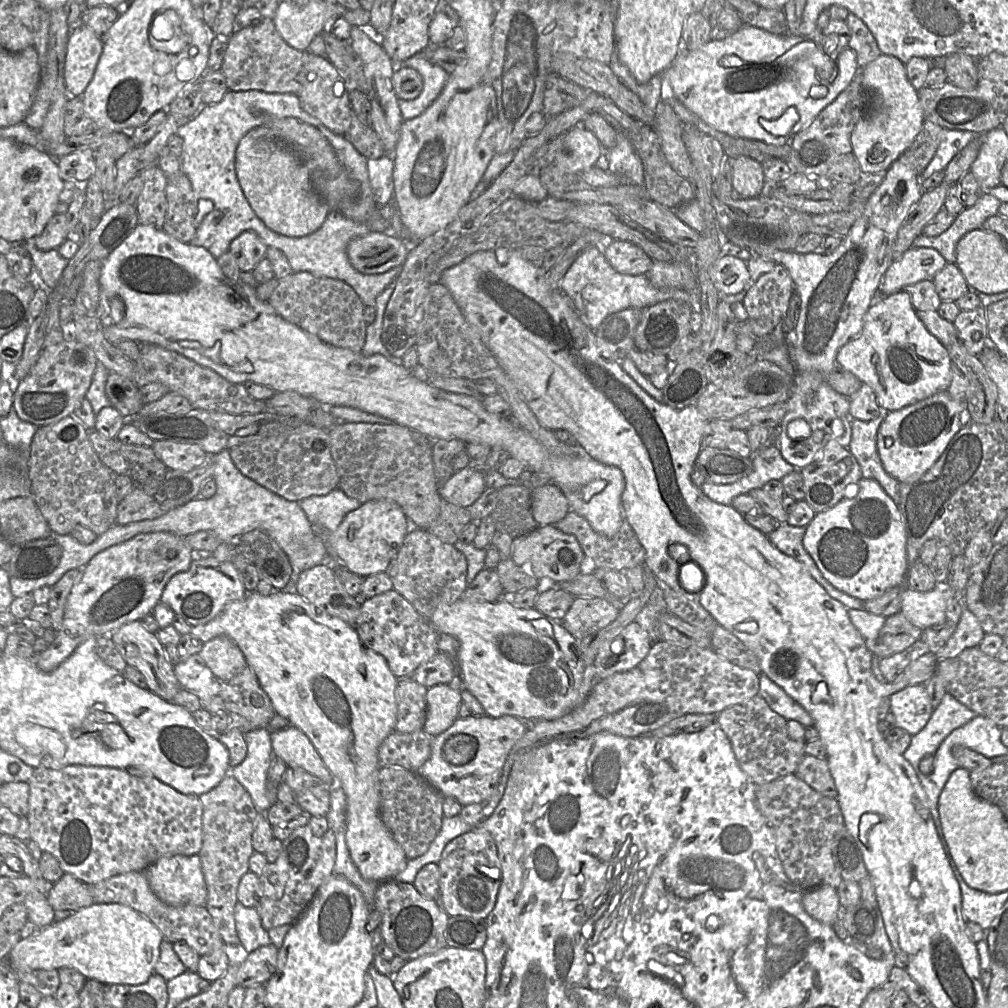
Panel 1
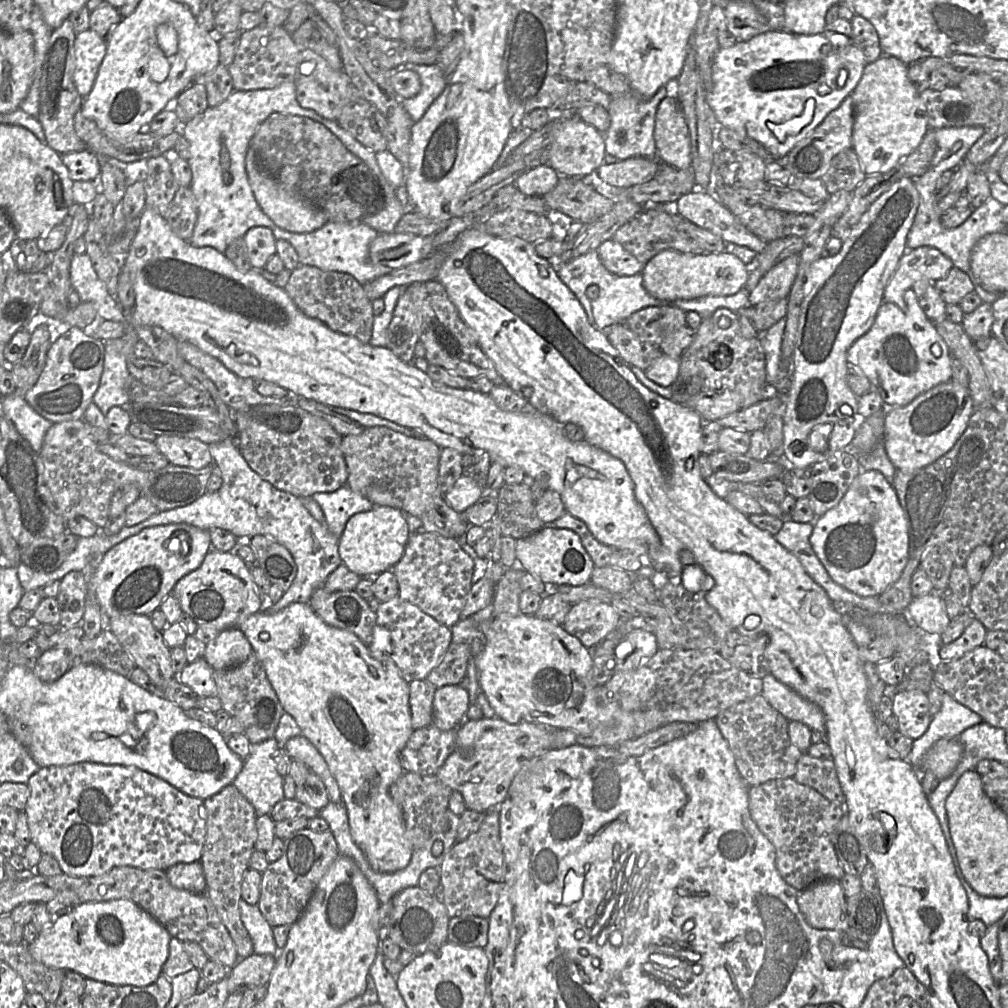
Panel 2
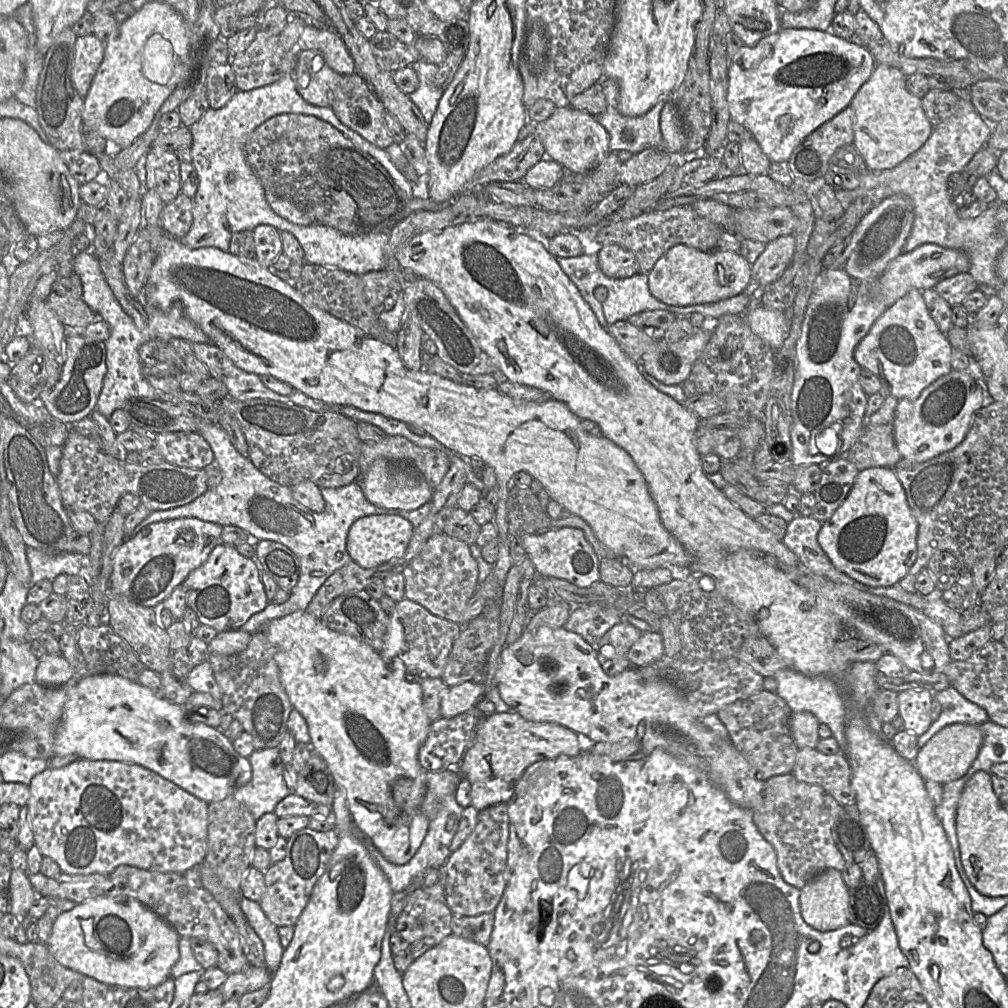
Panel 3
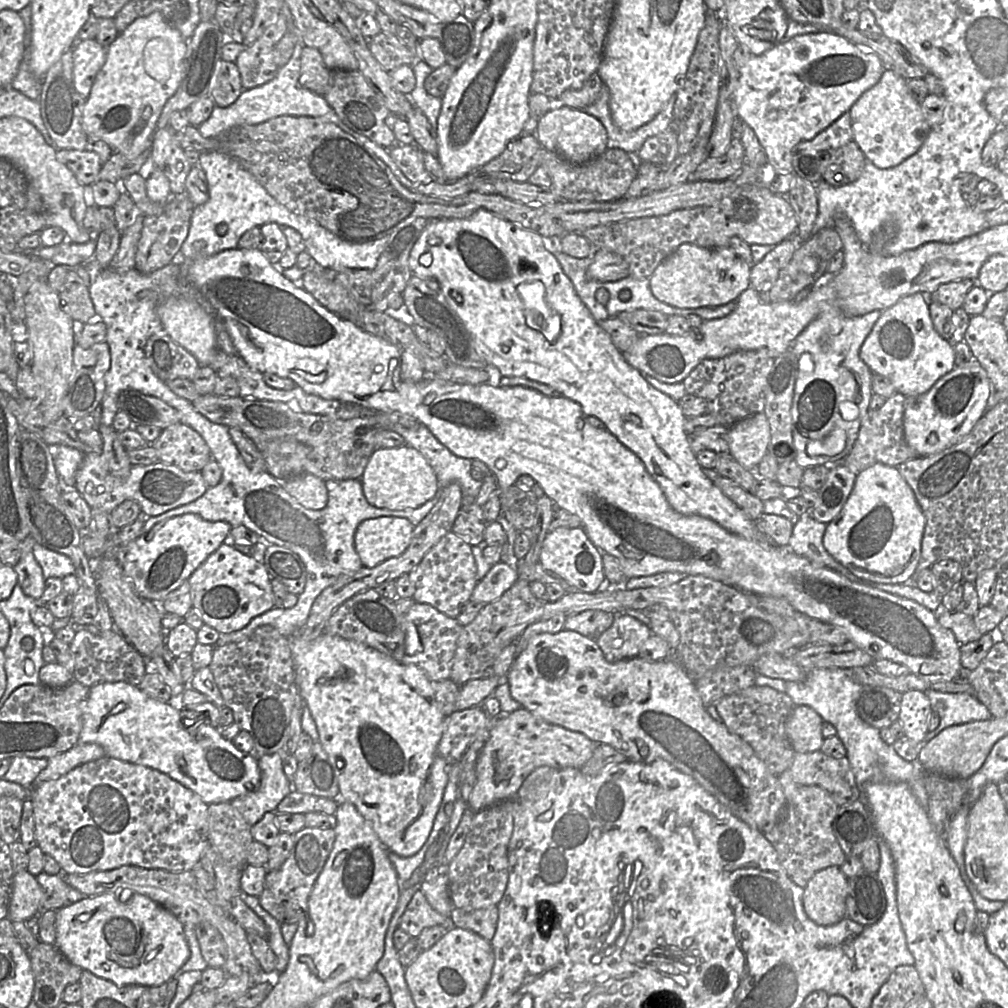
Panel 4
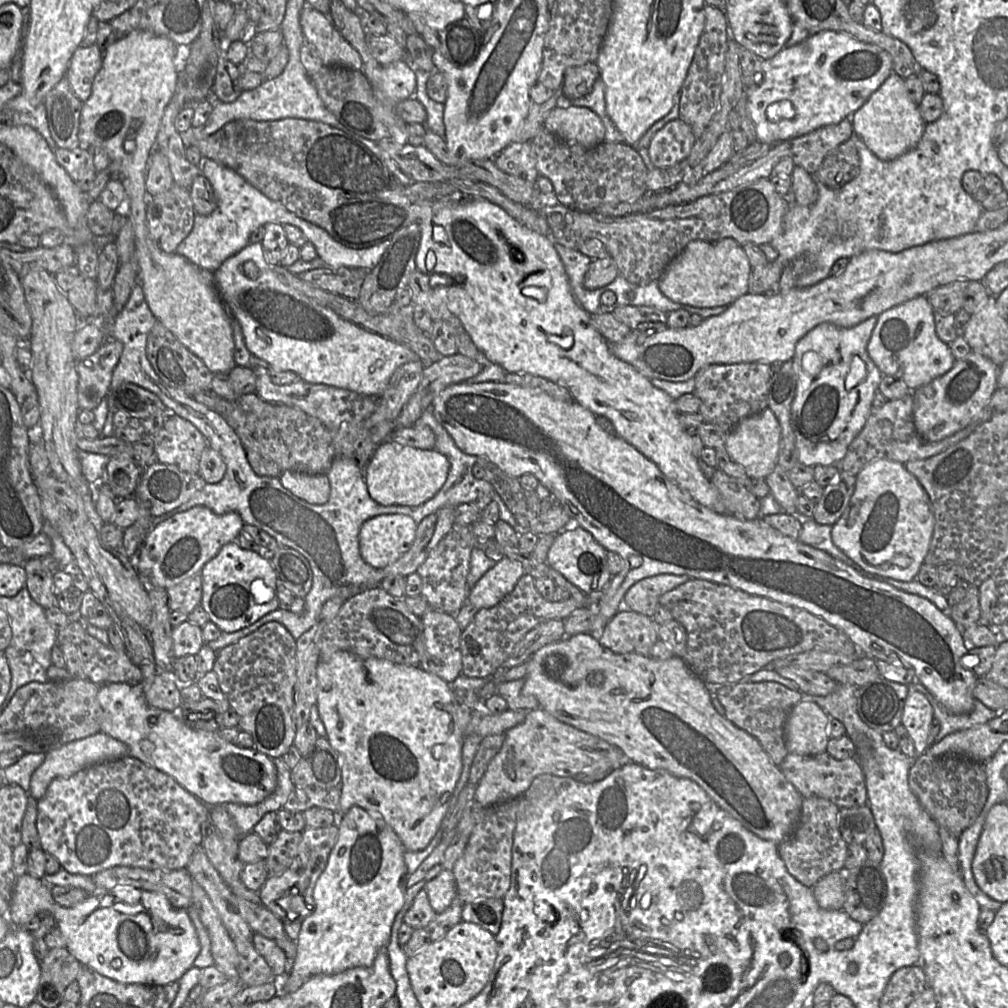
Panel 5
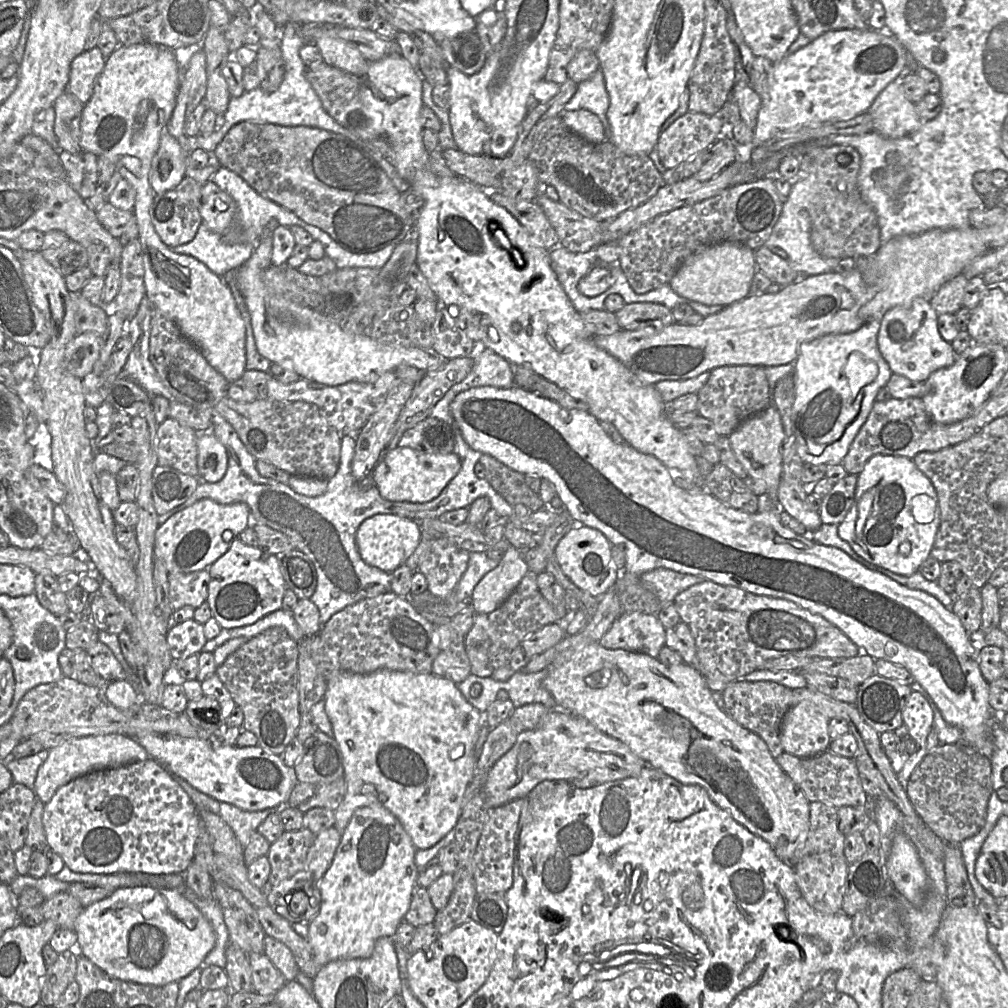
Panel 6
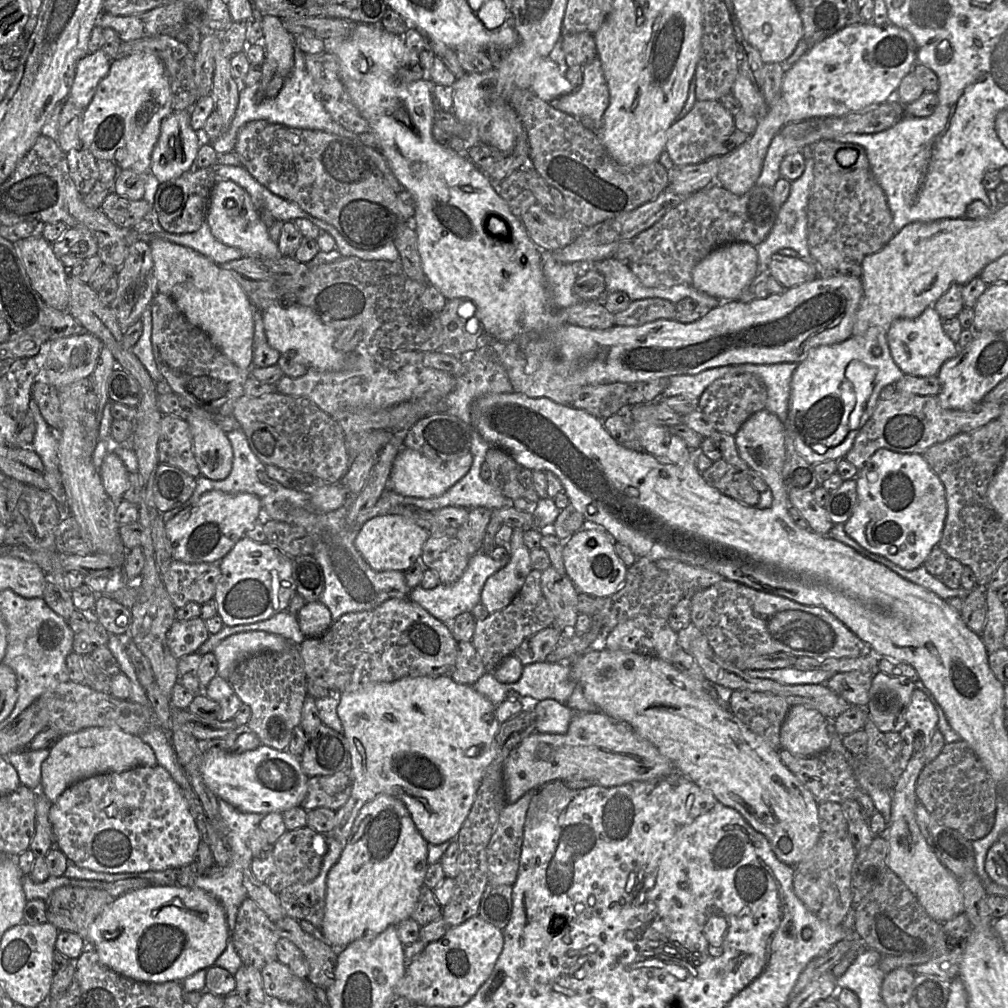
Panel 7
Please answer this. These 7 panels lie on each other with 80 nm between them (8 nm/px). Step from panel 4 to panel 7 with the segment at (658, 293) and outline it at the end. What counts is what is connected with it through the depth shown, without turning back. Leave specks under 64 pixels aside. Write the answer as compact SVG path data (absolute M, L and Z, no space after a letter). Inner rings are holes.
M732 242L716 248L695 266L691 285L719 300L738 301L744 290L758 274L757 270L756 247L746 242Z

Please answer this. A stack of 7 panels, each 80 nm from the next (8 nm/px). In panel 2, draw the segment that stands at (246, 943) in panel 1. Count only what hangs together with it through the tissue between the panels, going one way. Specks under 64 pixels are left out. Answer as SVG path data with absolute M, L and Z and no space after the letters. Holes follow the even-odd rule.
M241 899L240 914L252 939L254 954L276 956L278 949L273 937L273 928L260 912L258 905L250 905Z

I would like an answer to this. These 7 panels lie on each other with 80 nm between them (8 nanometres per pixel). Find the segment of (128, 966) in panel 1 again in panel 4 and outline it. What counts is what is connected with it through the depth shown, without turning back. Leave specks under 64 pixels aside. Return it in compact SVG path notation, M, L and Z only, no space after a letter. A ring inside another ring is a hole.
M101 894L56 911L55 946L74 965L117 986L157 987L174 979L190 957L184 925L145 895Z

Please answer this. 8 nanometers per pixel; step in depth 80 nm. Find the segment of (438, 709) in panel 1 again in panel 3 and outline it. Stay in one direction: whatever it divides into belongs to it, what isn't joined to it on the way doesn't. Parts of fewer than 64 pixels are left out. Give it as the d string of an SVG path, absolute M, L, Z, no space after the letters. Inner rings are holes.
M467 681L449 687L441 700L442 718L453 718L472 709L484 694L485 685L481 682Z

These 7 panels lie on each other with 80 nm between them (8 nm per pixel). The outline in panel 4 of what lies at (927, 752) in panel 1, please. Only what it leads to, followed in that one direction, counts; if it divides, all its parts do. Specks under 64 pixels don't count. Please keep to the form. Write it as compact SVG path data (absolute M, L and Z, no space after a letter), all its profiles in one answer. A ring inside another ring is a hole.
M935 690L924 692L928 694L932 710L939 714L940 723L935 730L926 734L920 743L921 747L949 726L994 718L984 704L968 693L941 693Z

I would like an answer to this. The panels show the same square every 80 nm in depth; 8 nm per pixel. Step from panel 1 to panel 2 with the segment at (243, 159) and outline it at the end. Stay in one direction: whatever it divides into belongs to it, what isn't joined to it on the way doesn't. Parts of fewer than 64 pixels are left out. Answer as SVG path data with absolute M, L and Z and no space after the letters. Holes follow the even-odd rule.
M250 146L246 153L245 168L257 203L280 228L293 233L309 233L321 228L329 221L321 208L286 189L277 180L266 174L259 165L256 151Z

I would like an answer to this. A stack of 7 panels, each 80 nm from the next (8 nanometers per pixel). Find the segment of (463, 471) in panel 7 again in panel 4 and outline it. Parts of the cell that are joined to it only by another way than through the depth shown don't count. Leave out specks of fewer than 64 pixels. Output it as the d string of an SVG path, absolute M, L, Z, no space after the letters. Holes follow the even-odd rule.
M407 445L377 448L372 453L360 482L368 503L388 510L418 508L439 492L434 469L419 451Z

